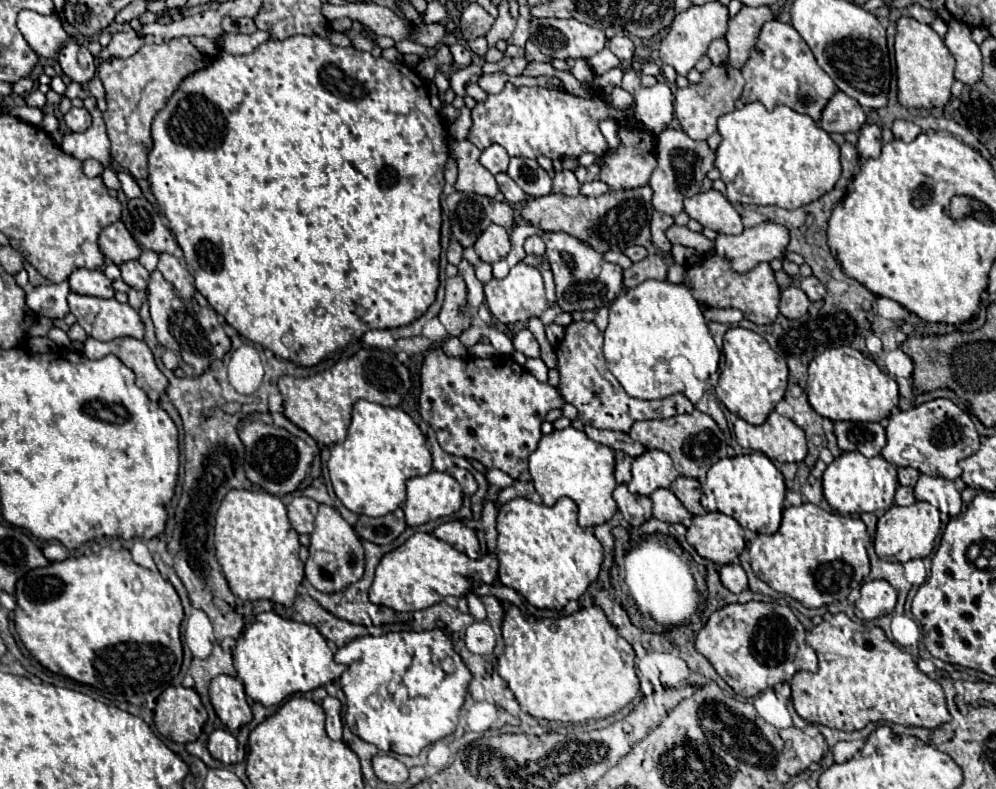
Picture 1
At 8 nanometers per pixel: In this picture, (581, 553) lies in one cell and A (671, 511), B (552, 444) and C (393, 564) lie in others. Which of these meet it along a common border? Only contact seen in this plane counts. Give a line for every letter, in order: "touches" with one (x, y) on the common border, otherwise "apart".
A: apart
B: touches (575, 505)
C: touches (498, 568)

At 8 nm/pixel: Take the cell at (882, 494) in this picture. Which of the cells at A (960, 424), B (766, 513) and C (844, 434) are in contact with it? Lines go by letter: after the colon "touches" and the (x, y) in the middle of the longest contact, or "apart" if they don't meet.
A: touches (888, 461)
B: apart
C: touches (862, 453)

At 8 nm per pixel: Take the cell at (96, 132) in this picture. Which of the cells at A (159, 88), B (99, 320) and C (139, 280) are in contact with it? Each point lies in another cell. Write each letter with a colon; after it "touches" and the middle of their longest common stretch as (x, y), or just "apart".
A: touches (108, 138)
B: apart
C: apart

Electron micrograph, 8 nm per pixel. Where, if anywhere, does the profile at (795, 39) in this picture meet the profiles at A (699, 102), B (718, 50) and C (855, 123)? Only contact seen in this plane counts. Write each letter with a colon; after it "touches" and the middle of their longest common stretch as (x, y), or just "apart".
A: touches (744, 82)
B: apart
C: touches (827, 103)

